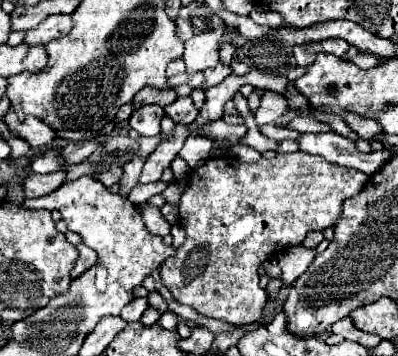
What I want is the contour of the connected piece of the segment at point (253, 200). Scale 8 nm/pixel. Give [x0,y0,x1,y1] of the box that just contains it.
[159,150,367,326]

